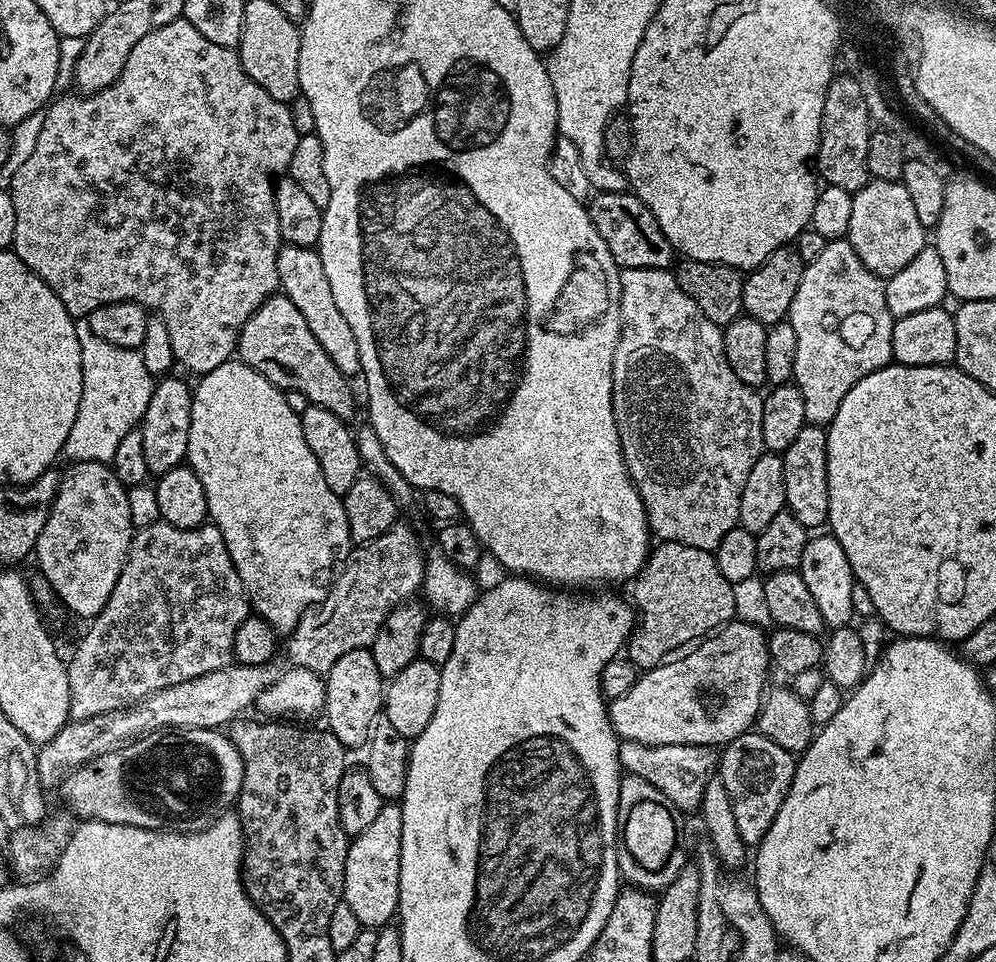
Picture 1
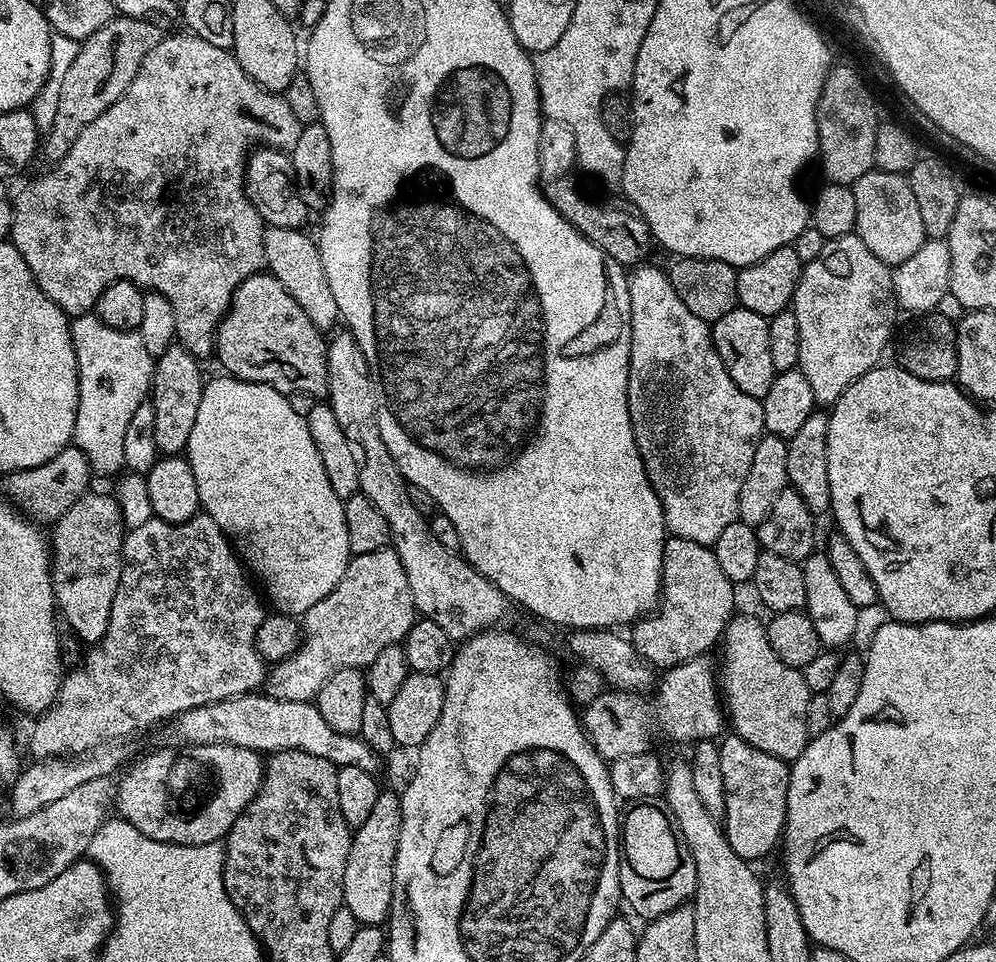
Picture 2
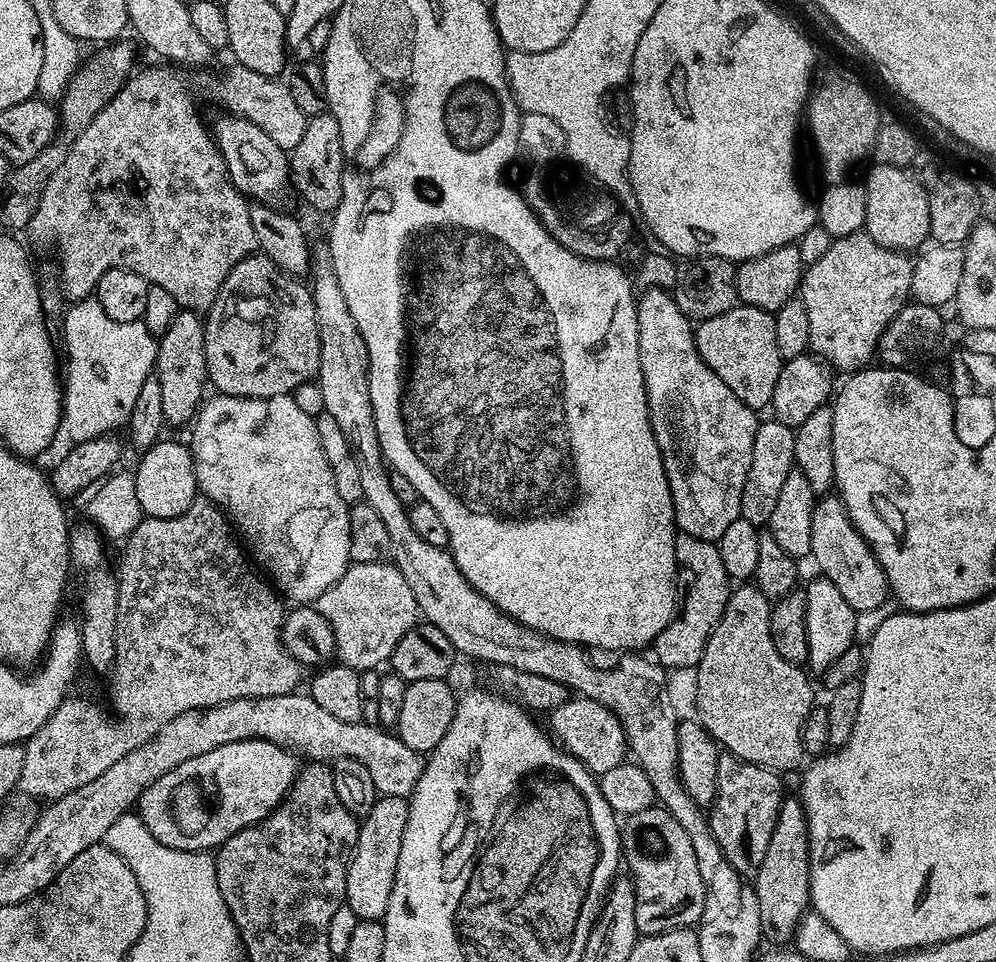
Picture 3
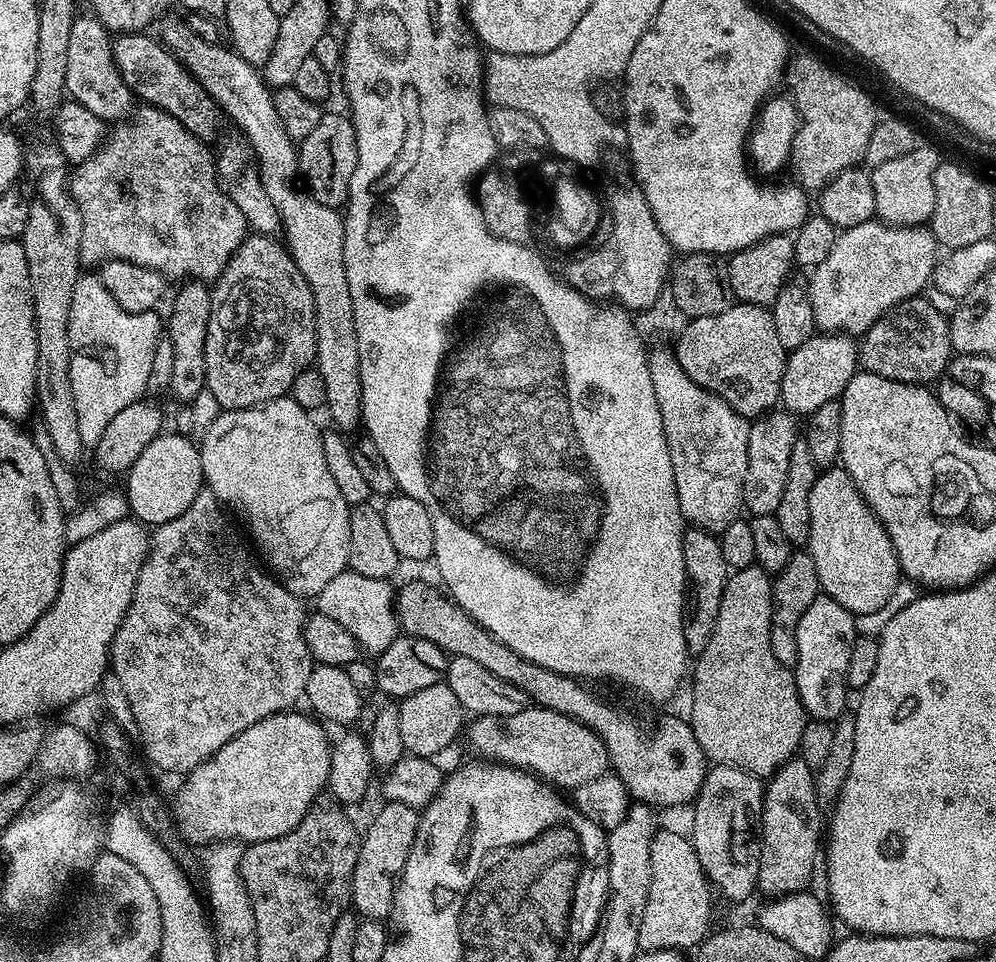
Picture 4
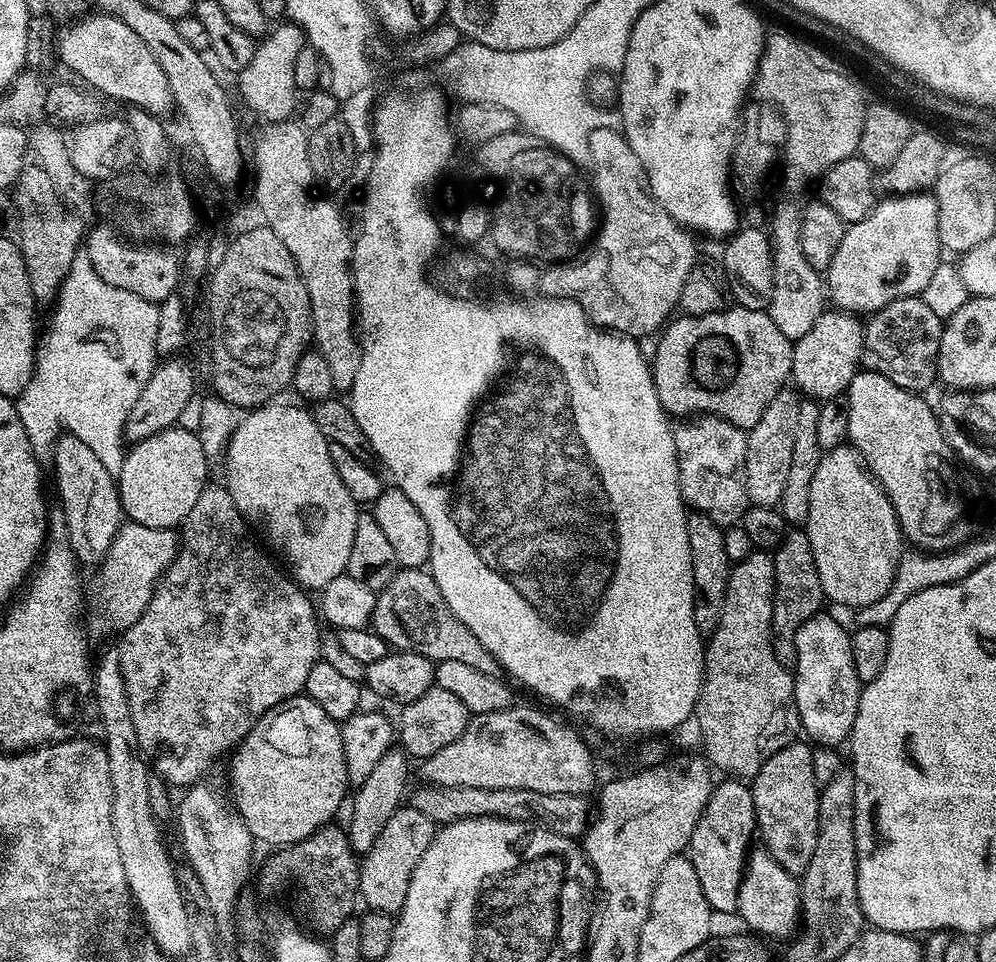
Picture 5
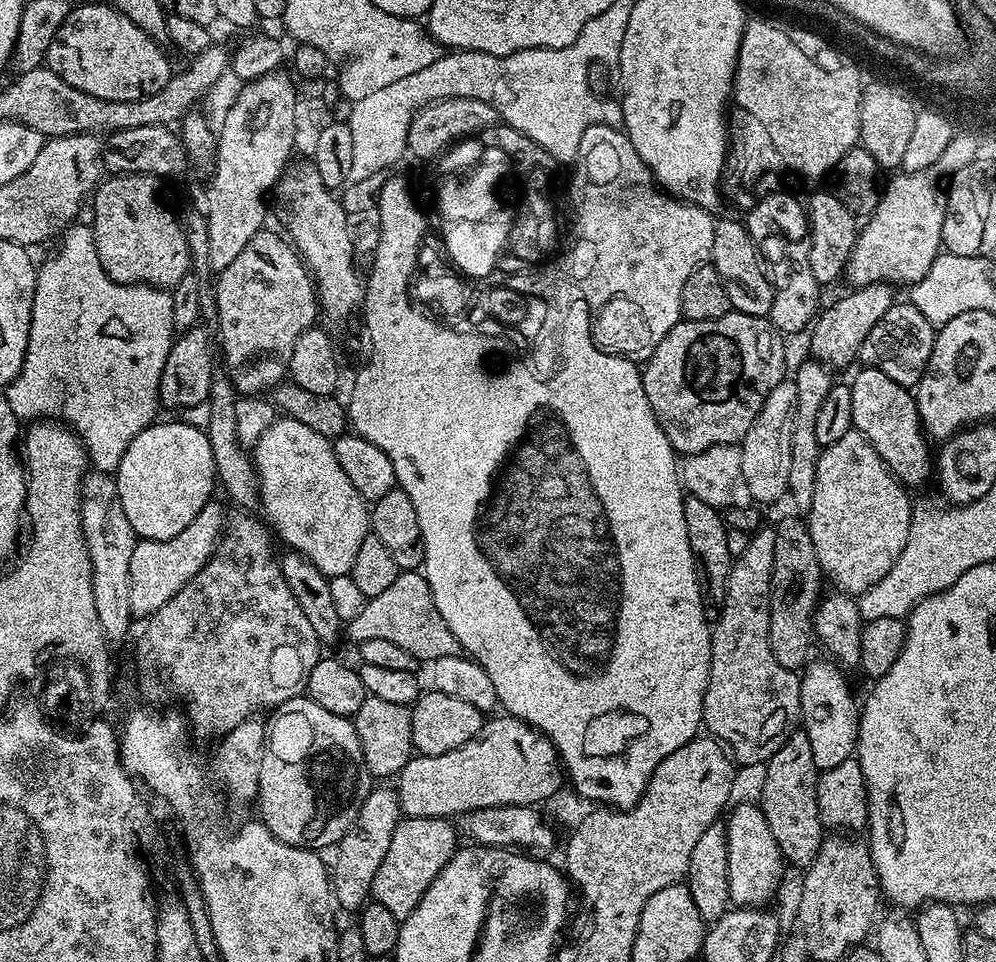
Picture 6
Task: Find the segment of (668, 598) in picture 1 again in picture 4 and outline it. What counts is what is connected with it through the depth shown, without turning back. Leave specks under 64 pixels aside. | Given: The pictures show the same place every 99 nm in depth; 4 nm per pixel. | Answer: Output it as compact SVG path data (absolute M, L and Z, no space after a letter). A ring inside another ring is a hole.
M692 526L685 531L682 554L688 575L686 615L684 618L686 646L689 653L699 654L706 646L706 642L714 630L714 622L718 618L718 606L722 606L722 594L726 590L730 569L726 558L722 558L719 535L707 532L704 528Z

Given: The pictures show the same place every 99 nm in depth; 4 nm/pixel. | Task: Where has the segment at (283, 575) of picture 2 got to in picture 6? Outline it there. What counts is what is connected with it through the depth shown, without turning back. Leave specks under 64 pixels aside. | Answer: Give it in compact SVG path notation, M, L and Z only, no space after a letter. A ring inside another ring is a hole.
M277 418L266 430L266 434L258 438L250 457L259 477L258 504L261 509L264 507L263 519L267 527L278 540L280 535L281 542L289 544L288 548L293 553L309 560L322 575L329 578L349 575L362 542L370 534L370 508L358 490L354 490L354 482L346 478L342 466L338 466L332 440L318 434L318 430L310 430L310 426L305 426L303 422Z

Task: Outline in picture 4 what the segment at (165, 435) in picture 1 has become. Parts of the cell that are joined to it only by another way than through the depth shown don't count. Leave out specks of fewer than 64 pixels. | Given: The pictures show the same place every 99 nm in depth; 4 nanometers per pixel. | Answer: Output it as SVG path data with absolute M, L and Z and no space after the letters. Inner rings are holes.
M189 279L174 296L170 314L166 316L167 339L174 348L174 363L168 382L169 393L184 402L191 403L205 389L205 338L208 329L209 310L212 306L211 289L205 281Z

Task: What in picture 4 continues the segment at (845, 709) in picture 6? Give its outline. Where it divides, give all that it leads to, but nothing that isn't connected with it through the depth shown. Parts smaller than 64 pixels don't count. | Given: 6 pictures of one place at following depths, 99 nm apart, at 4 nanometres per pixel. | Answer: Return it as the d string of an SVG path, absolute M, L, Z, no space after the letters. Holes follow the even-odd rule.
M819 595L810 602L806 614L802 614L802 622L798 622L798 662L794 669L796 685L800 701L805 713L816 722L835 722L845 715L844 707L848 704L848 667L850 666L850 646L854 646L858 633L856 617L848 612L834 598Z

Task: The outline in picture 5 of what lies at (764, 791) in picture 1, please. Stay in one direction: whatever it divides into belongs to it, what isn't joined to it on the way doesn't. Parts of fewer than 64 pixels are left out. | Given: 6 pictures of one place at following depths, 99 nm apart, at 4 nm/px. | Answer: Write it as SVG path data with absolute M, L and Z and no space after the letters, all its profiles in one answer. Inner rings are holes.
M724 778L721 780L724 781L721 784L719 781L713 787L710 798L698 818L698 826L694 826L692 837L688 840L686 855L694 866L694 874L698 874L698 883L702 886L702 894L706 894L706 902L712 907L713 913L730 912L732 914L736 912L738 906L738 890L744 877L744 866L748 862L750 845L753 843L753 841L751 842L752 836L754 840L754 833L757 831L756 807L752 789L743 779Z

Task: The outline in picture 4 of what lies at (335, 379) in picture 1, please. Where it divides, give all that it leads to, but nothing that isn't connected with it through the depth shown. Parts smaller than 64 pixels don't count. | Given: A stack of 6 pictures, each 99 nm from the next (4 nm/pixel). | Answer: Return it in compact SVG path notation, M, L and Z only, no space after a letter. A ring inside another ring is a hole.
M245 236L210 289L212 306L205 338L206 391L214 394L221 410L230 412L253 408L256 404L289 395L294 378L298 378L302 370L313 367L316 358L316 315L310 286L306 278L302 278L287 247L276 236Z

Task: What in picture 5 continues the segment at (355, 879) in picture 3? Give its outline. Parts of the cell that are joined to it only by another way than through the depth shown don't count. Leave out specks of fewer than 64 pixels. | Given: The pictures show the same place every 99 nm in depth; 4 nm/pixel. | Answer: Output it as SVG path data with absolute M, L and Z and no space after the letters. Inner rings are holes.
M402 806L398 810L394 810L394 814L390 814L386 826L382 826L382 834L378 834L374 846L370 846L370 850L363 853L360 860L360 891L358 896L361 901L365 900L368 903L367 907L371 911L384 912L391 917L399 914L406 902L406 890L410 890L410 878L414 874L414 866L418 866L422 854L426 854L426 846L430 846L437 831L436 821L426 818L426 814L422 814L422 810L417 808Z

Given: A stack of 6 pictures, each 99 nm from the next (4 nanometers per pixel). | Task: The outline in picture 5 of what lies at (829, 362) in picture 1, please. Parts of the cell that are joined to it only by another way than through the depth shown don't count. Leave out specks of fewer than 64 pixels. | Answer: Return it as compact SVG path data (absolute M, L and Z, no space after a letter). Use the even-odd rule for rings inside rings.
M910 192L885 197L877 199L862 222L845 227L842 243L826 266L826 296L841 312L873 314L904 296L919 297L942 263L935 195Z

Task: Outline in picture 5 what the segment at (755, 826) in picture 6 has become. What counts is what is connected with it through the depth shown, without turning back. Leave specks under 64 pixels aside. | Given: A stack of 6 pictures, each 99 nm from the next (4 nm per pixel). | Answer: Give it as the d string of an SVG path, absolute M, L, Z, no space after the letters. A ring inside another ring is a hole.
M756 847L749 851L748 862L744 866L736 912L753 928L749 928L753 933L784 942L797 931L801 922L800 880L793 873L785 870L781 864L774 862L767 848Z

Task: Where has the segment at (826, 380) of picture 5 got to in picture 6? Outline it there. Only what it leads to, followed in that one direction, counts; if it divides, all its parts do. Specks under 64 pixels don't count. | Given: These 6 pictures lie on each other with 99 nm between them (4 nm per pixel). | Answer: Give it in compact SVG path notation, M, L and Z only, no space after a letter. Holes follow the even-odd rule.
M867 284L865 288L853 287L848 291L852 292L838 297L828 309L825 307L810 328L811 355L821 364L827 364L832 370L844 368L851 360L855 361L859 357L860 347L865 342L866 336L885 319L887 311L894 303L893 289L887 284Z

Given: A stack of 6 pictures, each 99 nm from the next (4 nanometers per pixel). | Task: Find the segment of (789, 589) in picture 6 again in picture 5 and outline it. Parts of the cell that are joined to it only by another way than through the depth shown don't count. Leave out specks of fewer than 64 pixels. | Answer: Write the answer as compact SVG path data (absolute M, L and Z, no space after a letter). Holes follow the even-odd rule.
M796 526L785 531L784 541L775 549L772 557L776 589L772 599L772 645L774 654L782 666L792 670L796 667L796 639L802 622L821 611L826 597L818 578L818 566L814 566L814 550L810 550L810 538L803 527Z

